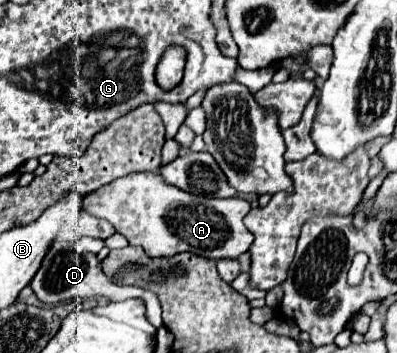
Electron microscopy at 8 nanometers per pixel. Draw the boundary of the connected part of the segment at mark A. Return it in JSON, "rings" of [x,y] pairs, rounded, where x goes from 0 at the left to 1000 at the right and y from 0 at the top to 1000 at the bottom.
{"rings":[[[330,490],[234,541],[214,564],[214,598],[275,626],[325,694],[350,694],[380,728],[436,728],[481,711],[516,734],[597,734],[627,711],[637,666],[612,637],[627,569],[607,558],[537,564],[481,552],[411,513],[401,490]]]}

